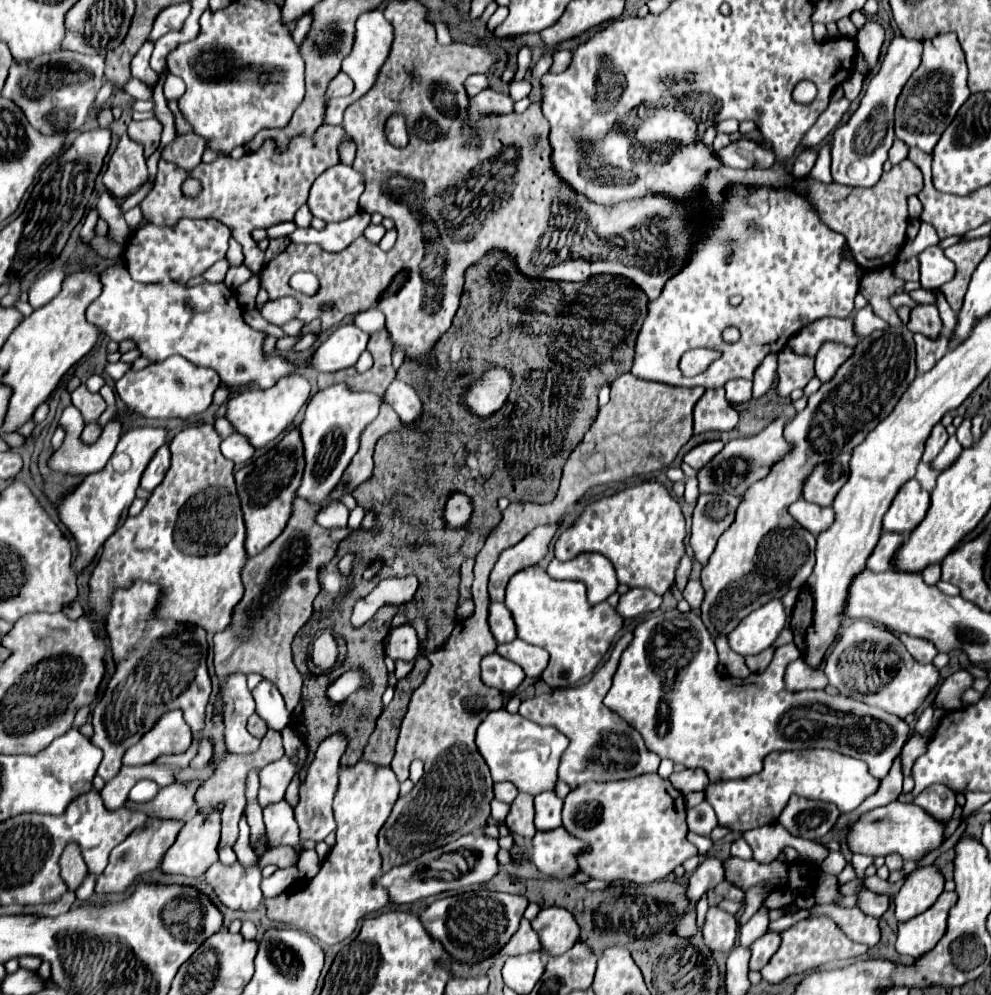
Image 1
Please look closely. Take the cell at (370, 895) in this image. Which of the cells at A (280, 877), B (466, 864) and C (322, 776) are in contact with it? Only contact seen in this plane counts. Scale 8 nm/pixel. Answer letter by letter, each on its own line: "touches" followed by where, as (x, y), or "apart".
A: touches (282, 891)
B: touches (384, 887)
C: touches (333, 799)

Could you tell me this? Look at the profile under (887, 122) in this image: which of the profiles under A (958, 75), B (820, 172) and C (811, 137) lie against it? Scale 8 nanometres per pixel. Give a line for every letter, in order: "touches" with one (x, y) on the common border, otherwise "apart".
A: touches (903, 87)
B: touches (830, 165)
C: touches (834, 129)

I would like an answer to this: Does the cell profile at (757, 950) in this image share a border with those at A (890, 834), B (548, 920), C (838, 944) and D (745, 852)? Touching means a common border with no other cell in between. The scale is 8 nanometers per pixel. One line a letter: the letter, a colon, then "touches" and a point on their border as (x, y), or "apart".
A: apart
B: apart
C: touches (775, 952)
D: apart

